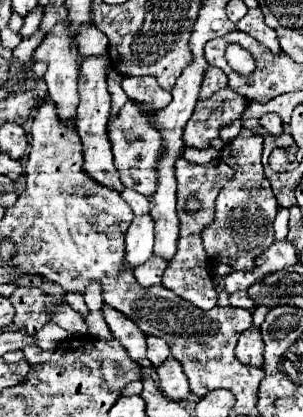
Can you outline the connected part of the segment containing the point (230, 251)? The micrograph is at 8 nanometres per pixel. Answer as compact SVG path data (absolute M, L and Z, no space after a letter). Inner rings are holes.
M242 130L222 150L222 162L234 168L234 178L220 190L216 198L216 218L202 234L206 254L218 264L230 264L234 270L254 270L256 258L274 242L272 222L278 212L278 202L272 194L270 182L262 170L262 136Z

